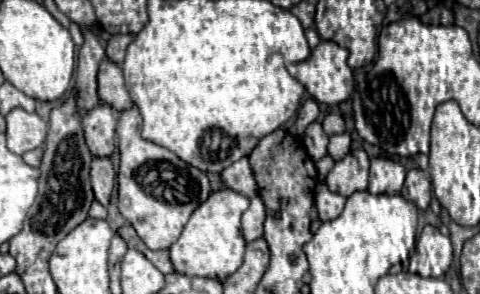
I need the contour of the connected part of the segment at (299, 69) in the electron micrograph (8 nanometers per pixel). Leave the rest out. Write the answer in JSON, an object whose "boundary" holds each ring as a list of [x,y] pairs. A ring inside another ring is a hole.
{"boundary":[[[322,40],[316,48],[312,48],[312,54],[304,60],[304,62],[298,62],[298,64],[290,64],[288,70],[290,74],[306,88],[306,92],[320,104],[340,104],[344,102],[352,88],[354,88],[354,78],[352,78],[352,70],[350,66],[346,64],[348,60],[348,50],[346,48],[340,48],[336,42],[326,42]]]}

